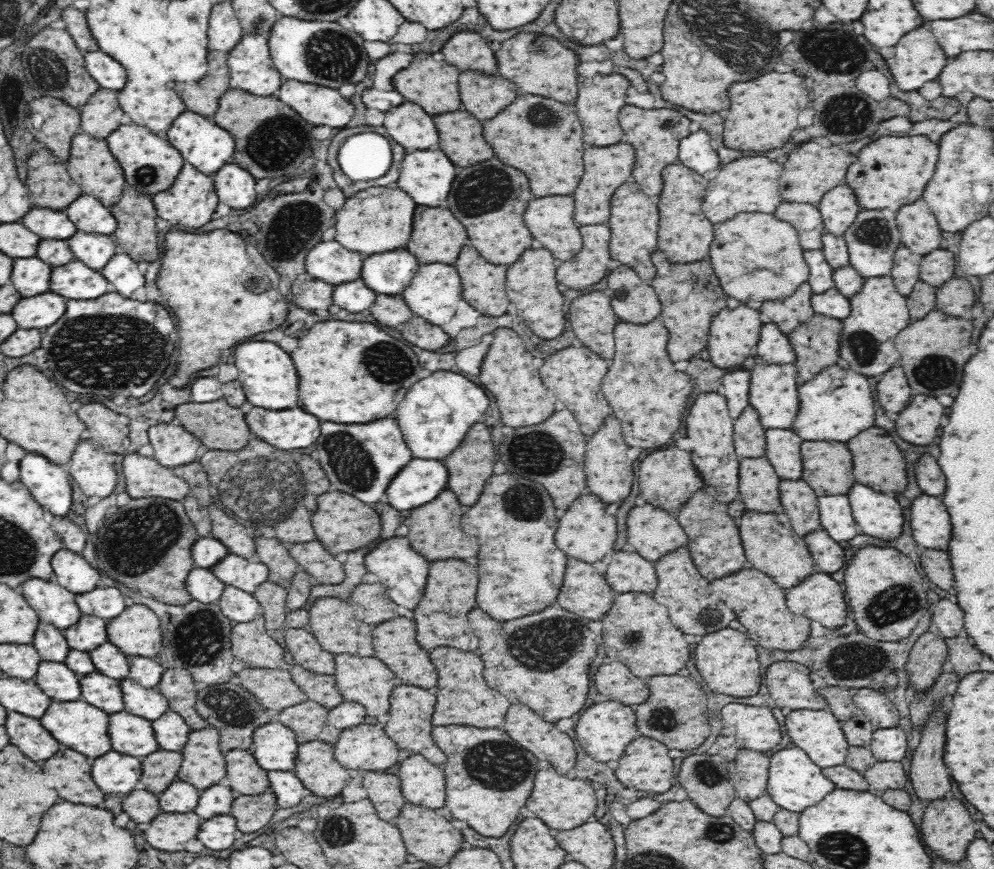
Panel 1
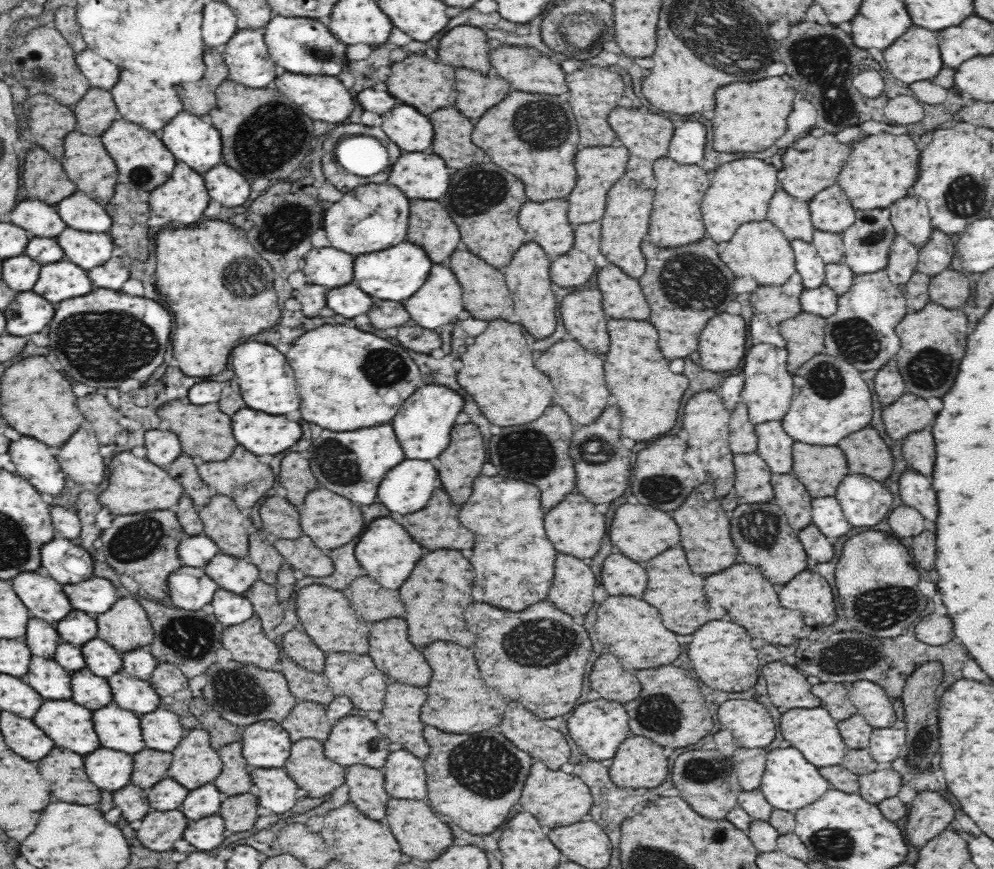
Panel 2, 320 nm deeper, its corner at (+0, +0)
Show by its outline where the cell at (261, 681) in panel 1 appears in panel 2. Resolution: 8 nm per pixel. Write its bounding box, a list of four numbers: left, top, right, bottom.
[202,659,298,727]

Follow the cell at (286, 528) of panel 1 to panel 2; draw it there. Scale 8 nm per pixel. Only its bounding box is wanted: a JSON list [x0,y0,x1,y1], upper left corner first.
[259,495,303,539]

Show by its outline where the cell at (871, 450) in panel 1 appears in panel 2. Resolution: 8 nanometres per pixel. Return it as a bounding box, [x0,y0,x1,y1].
[838,428,892,480]

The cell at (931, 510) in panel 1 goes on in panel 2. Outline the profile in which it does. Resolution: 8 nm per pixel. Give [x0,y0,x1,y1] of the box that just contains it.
[900,470,938,520]

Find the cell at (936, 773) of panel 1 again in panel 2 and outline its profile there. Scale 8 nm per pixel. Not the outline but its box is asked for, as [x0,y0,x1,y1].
[906,792,954,848]

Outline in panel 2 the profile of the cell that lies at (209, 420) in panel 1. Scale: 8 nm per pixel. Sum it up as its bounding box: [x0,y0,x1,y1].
[158,400,236,462]

